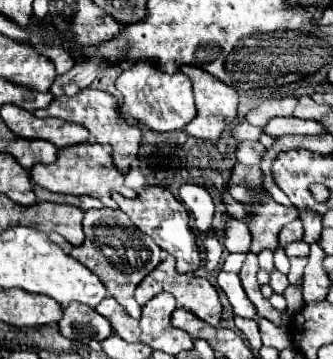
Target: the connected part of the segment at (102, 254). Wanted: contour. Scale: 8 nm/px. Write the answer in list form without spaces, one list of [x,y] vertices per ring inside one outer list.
[[[119,209],[85,211],[83,229],[85,229],[85,241],[79,247],[69,245],[59,233],[51,233],[49,239],[57,243],[67,255],[83,263],[87,269],[91,269],[101,279],[101,283],[107,287],[107,293],[115,297],[133,319],[141,317],[141,305],[133,299],[133,291],[139,285],[139,281],[157,267],[157,263],[161,261],[161,249],[157,247],[157,243],[153,243],[149,235],[141,233],[131,223],[131,219]]]

